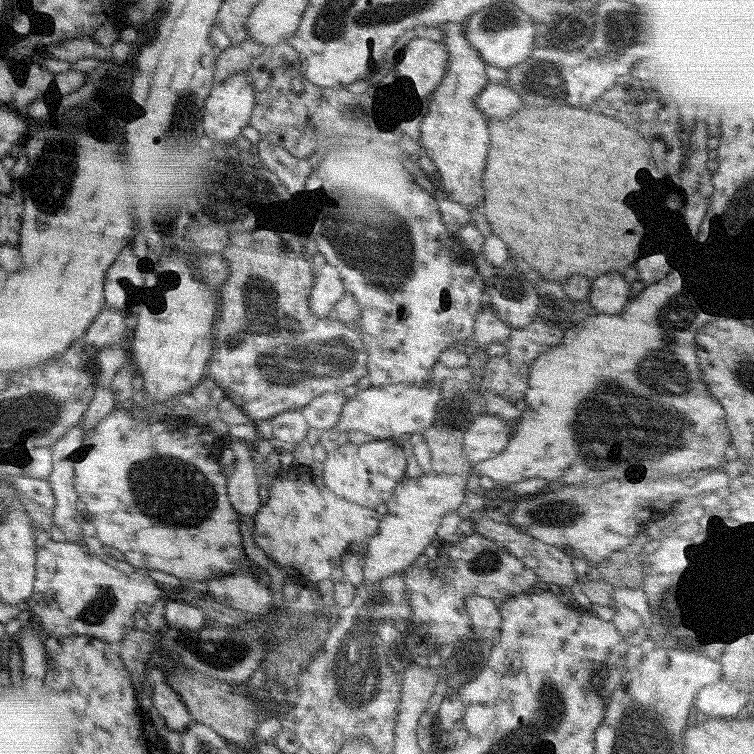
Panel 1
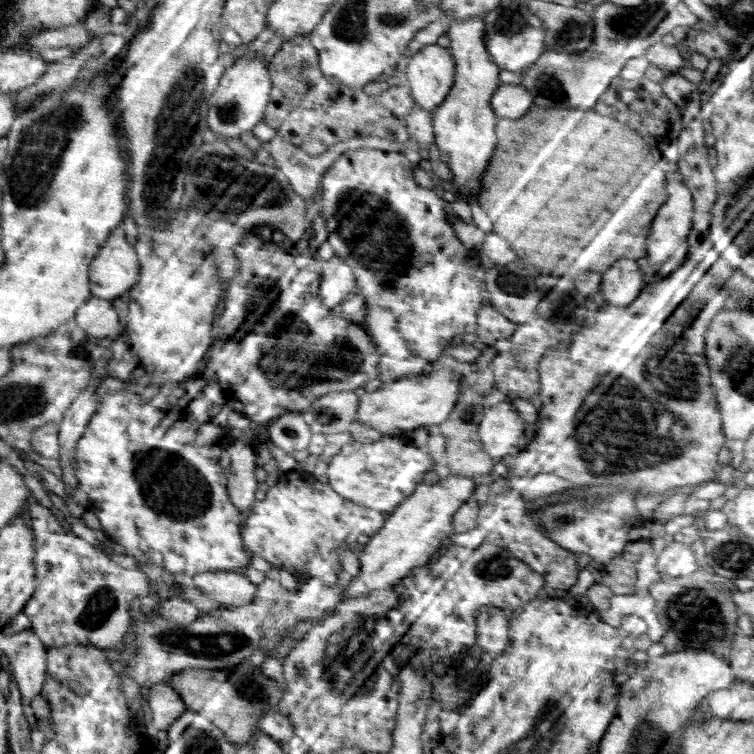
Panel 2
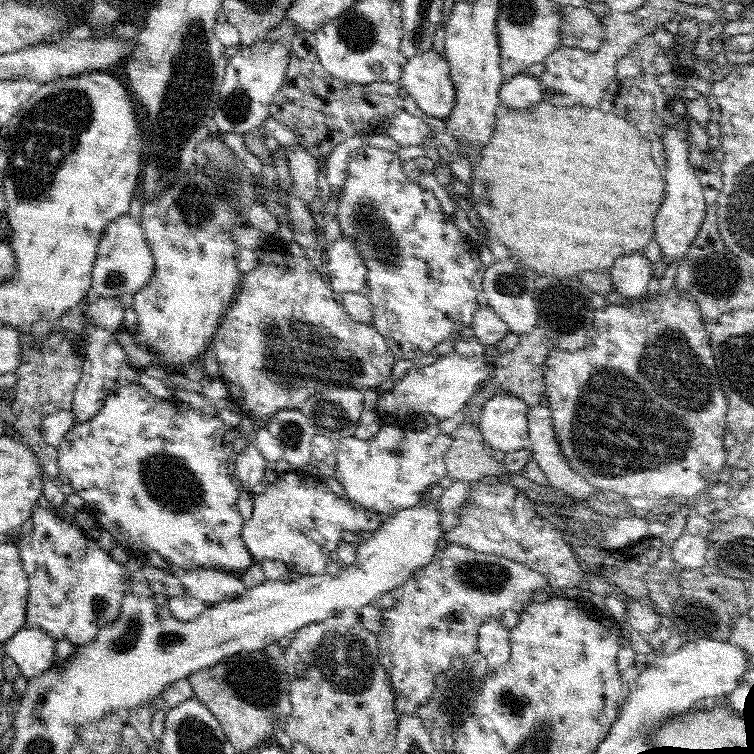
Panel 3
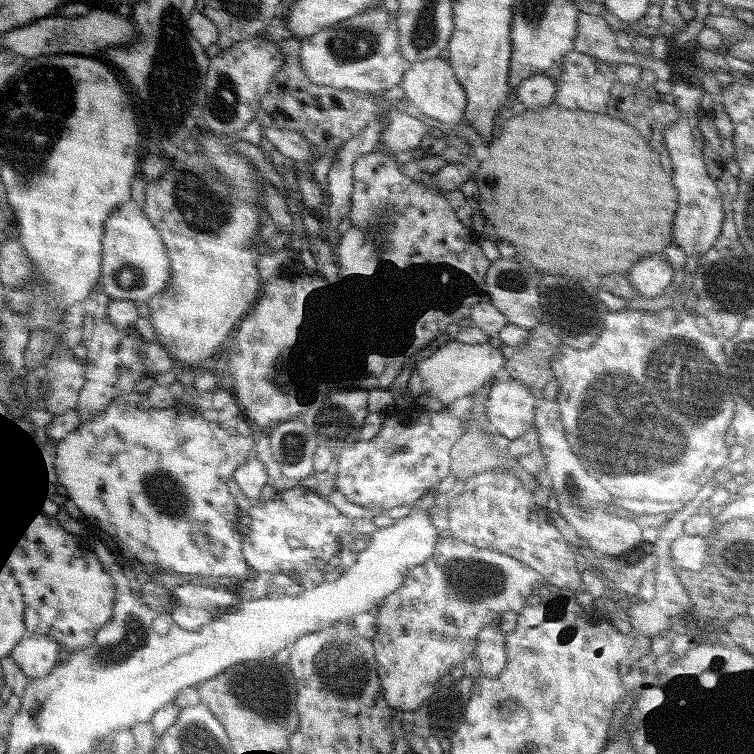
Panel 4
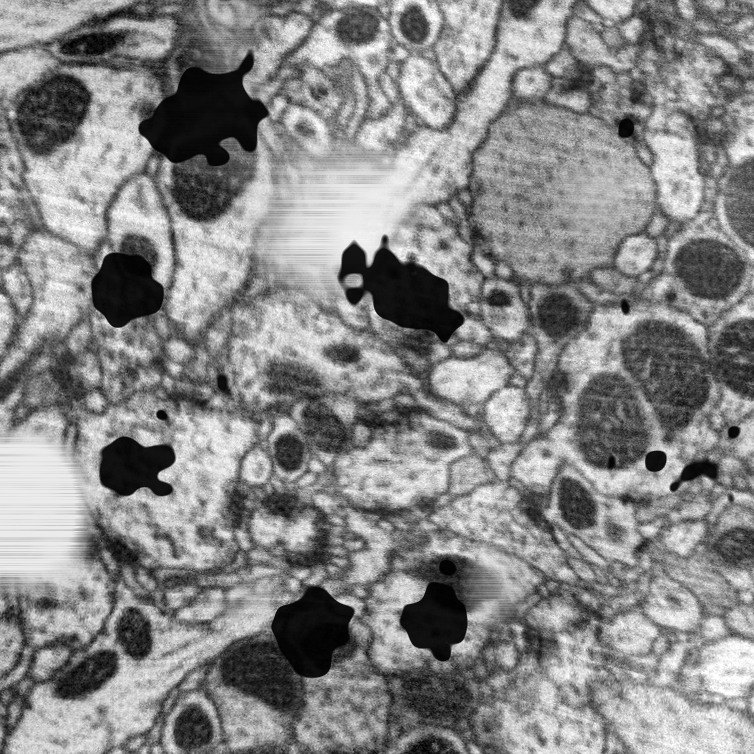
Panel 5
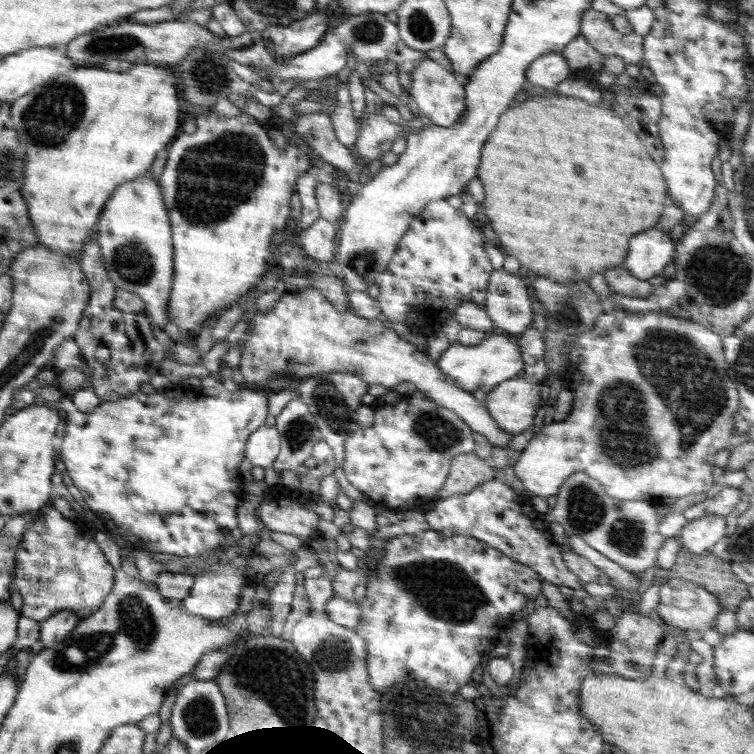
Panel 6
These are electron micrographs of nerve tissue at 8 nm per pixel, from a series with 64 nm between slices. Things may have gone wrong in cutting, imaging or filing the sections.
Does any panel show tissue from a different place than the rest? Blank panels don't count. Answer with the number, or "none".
none

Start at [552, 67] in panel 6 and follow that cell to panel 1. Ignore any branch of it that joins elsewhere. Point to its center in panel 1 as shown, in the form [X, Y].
[499, 101]

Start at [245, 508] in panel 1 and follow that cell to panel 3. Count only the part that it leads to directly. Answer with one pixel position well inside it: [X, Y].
[252, 468]

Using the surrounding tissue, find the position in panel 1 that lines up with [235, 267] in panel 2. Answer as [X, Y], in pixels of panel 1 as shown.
[236, 270]

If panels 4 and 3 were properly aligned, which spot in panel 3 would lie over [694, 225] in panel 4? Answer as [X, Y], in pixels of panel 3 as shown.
[679, 217]

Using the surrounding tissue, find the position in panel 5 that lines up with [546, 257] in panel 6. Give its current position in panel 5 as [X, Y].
[539, 263]

